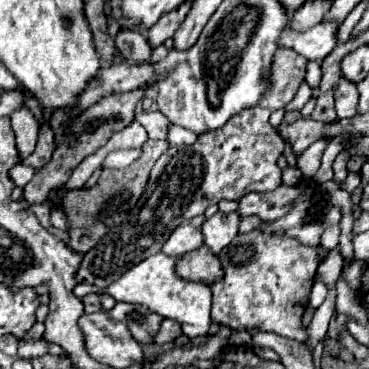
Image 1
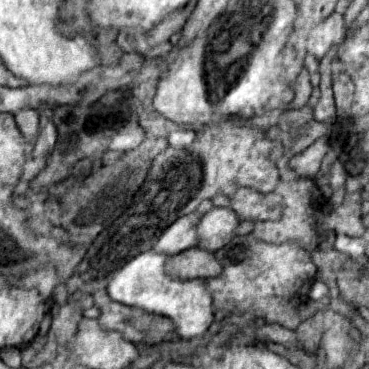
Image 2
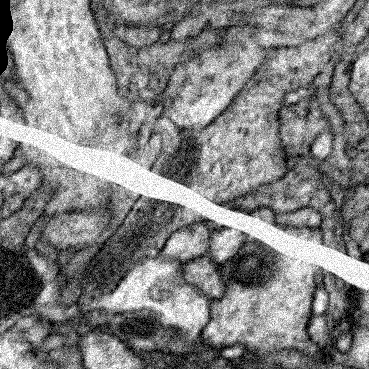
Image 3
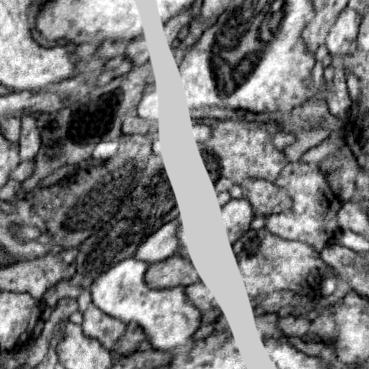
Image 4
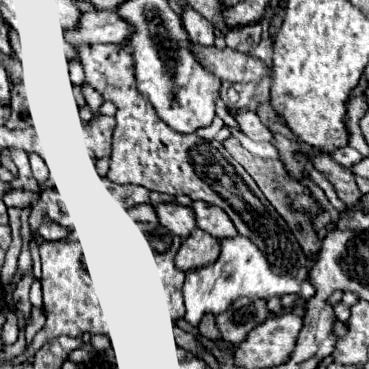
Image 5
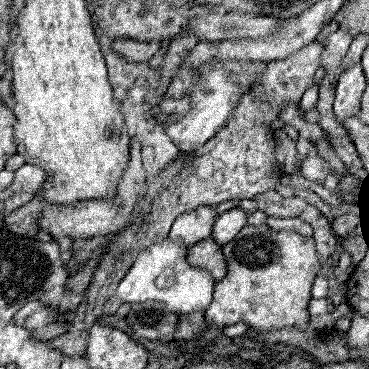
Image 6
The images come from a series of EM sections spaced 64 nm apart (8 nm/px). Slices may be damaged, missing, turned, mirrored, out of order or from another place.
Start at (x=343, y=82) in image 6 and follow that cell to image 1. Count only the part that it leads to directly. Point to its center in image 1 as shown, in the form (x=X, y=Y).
(x=355, y=65)

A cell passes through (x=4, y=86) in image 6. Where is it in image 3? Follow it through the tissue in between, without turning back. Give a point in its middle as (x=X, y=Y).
(x=17, y=93)

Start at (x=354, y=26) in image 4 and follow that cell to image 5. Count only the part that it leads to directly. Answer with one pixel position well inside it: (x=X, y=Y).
(x=101, y=26)

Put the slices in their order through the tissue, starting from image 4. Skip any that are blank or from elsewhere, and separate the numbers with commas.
4, 2, 1, 5, 3, 6

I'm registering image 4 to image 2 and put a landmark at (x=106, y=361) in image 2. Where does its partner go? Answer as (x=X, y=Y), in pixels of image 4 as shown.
(x=89, y=368)

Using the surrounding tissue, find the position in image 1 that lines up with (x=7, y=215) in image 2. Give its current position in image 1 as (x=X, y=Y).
(x=4, y=216)

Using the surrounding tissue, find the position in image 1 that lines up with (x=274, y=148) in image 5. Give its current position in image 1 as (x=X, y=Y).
(x=111, y=154)

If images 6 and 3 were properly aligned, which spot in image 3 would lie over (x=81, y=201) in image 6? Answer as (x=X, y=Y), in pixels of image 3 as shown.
(x=70, y=213)

